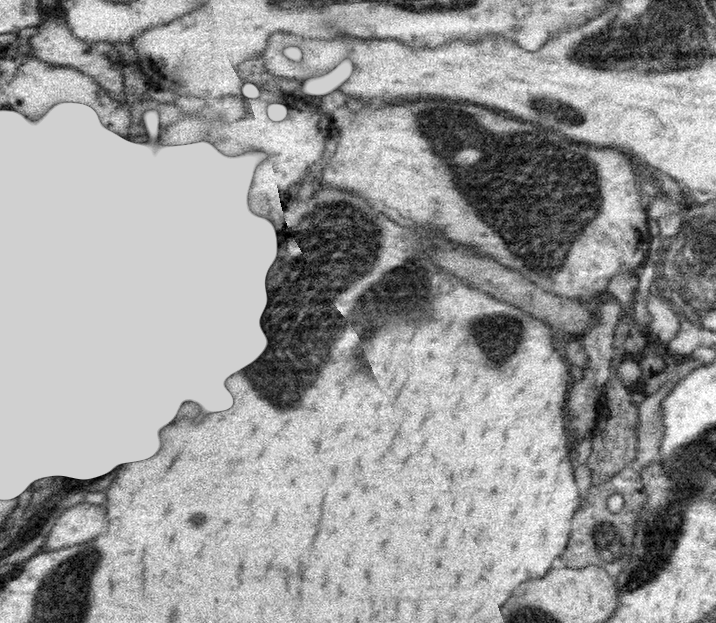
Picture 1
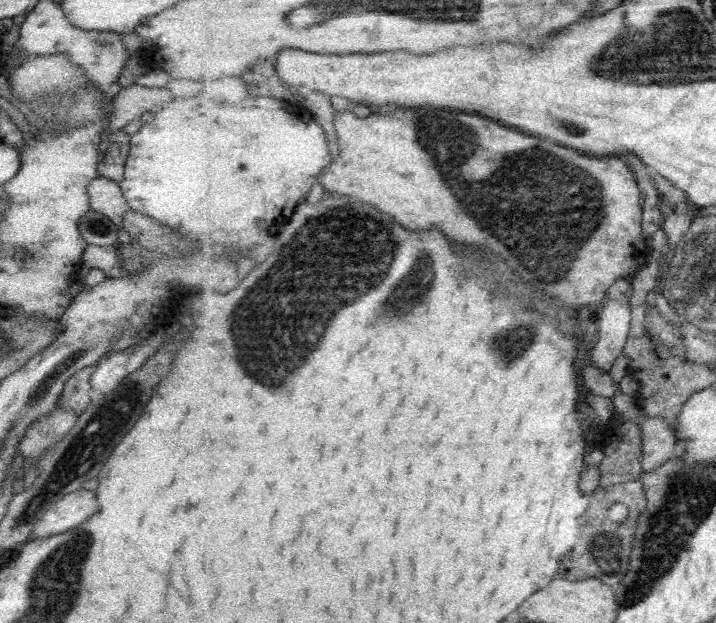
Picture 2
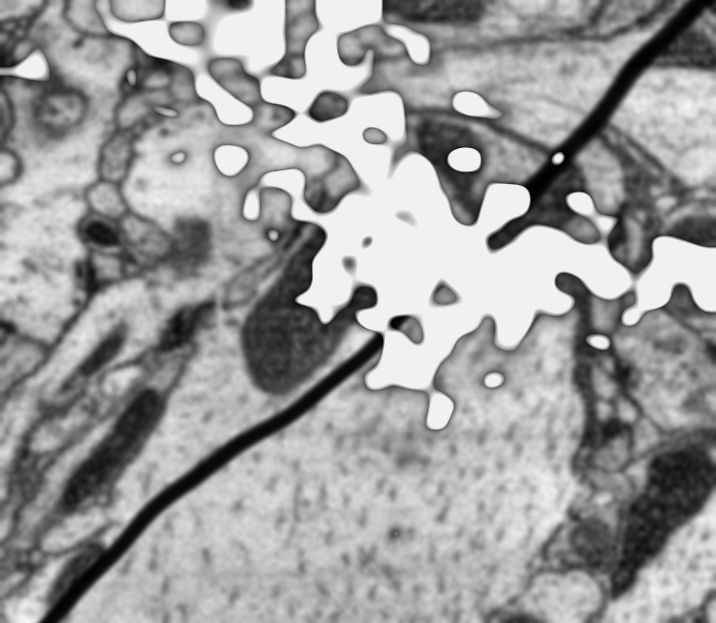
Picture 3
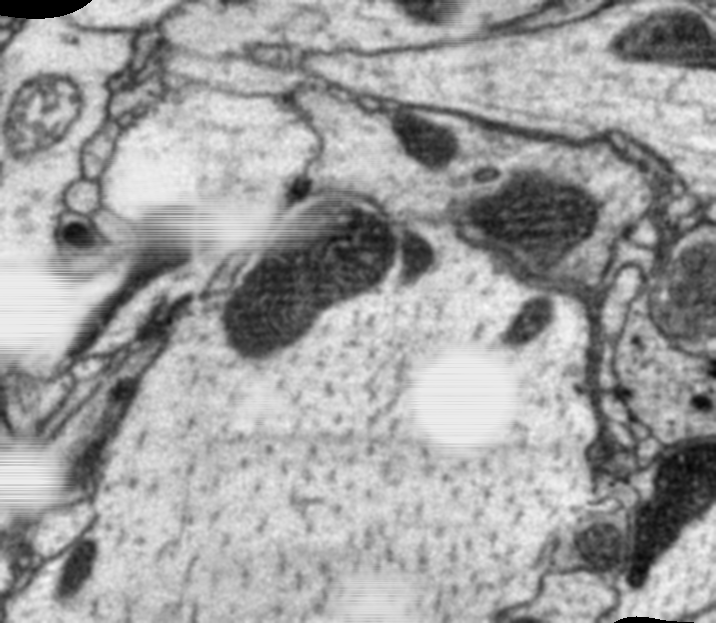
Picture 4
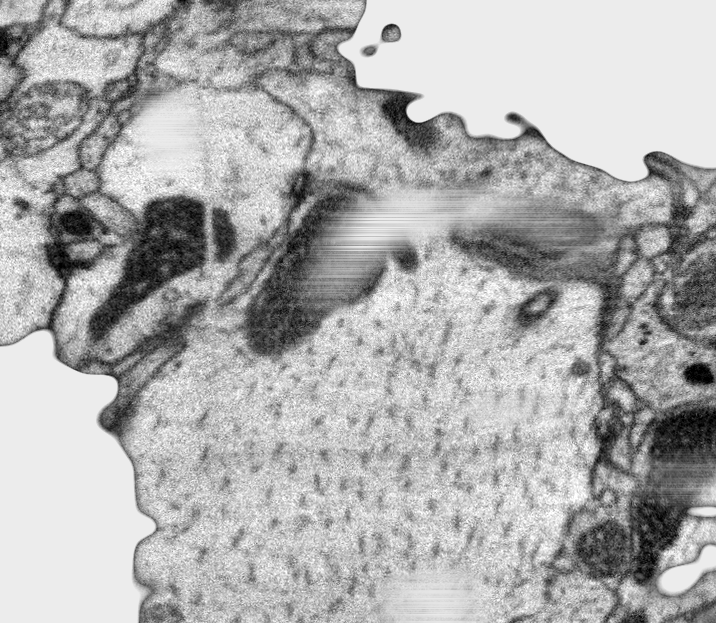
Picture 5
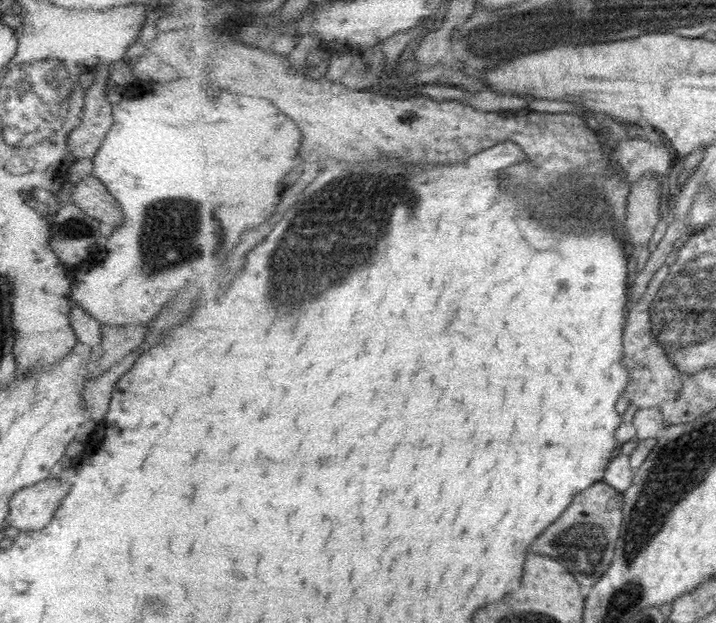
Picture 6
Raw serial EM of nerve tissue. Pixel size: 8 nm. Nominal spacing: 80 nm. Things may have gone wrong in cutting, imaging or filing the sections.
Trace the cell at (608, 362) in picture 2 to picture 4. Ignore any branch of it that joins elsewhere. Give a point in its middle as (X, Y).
(617, 301)

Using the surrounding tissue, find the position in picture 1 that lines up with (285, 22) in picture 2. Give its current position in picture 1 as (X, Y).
(279, 9)

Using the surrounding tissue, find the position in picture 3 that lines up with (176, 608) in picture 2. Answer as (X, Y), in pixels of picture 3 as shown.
(165, 596)

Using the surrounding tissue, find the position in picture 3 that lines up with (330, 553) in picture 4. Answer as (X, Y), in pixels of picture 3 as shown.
(325, 557)

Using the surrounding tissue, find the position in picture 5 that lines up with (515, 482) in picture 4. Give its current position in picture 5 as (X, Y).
(522, 484)

